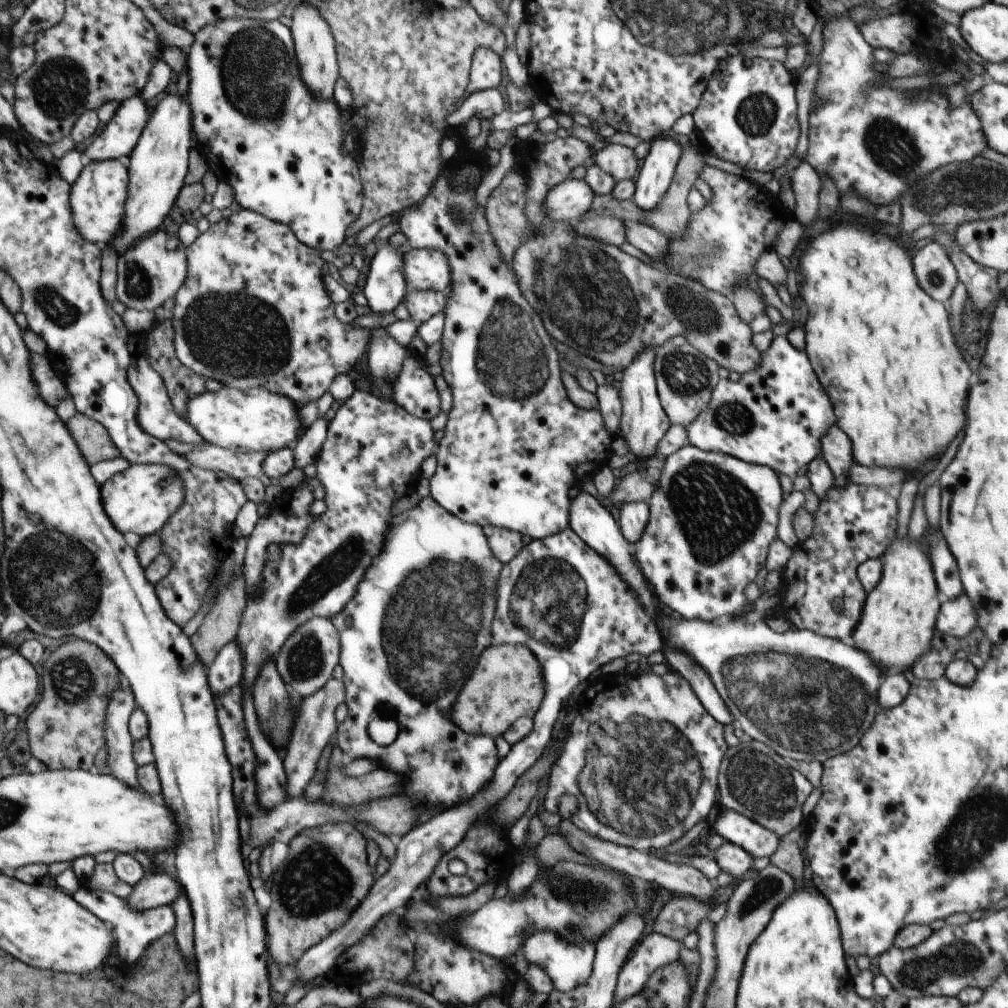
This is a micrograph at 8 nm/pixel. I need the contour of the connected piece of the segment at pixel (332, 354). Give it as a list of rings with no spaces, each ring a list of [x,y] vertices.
[[[249,209],[238,210],[230,218],[224,218],[219,223],[212,224],[209,230],[200,234],[196,241],[188,246],[186,251],[188,252],[189,274],[175,296],[171,322],[176,335],[177,358],[203,378],[214,379],[222,383],[223,386],[238,388],[238,390],[262,388],[274,392],[274,394],[282,394],[283,397],[290,398],[290,402],[294,402],[294,406],[300,410],[308,402],[318,401],[326,394],[336,376],[353,372],[357,363],[360,362],[360,358],[364,358],[364,354],[368,353],[369,329],[354,326],[353,323],[344,324],[336,318],[335,306],[337,304],[330,300],[323,284],[322,266],[325,261],[320,258],[318,249],[302,244],[286,224],[274,222]]]

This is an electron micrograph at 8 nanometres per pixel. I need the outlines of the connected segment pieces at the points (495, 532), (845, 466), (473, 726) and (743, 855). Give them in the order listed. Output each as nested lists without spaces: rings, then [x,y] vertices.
[[[487,526],[483,531],[494,558],[500,563],[507,564],[523,548],[523,536],[518,532],[506,530],[506,528],[496,528],[496,526]]]
[[[836,425],[828,431],[825,438],[821,440],[821,456],[826,460],[828,468],[834,476],[834,486],[848,484],[848,470],[854,462],[852,444],[848,436]]]
[[[520,644],[491,645],[482,652],[478,668],[464,684],[462,694],[454,704],[454,722],[468,734],[503,736],[518,718],[532,718],[544,698],[542,674],[534,654]]]
[[[725,841],[714,851],[714,859],[720,871],[732,874],[736,879],[742,879],[753,872],[753,859],[742,848]]]

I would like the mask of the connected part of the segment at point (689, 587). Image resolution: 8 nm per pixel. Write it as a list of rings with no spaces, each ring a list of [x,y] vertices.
[[[689,443],[670,454],[666,458],[662,476],[660,476],[658,484],[656,484],[652,498],[650,498],[650,520],[648,520],[648,524],[642,530],[642,538],[638,538],[638,542],[634,542],[634,555],[638,562],[638,567],[661,605],[669,608],[674,614],[689,620],[699,619],[705,622],[719,623],[720,621],[736,619],[742,616],[742,608],[747,603],[744,590],[750,583],[755,582],[758,572],[765,568],[770,544],[777,538],[779,510],[783,498],[779,476],[768,466],[751,465],[728,454],[722,454],[722,452],[700,450],[700,448]]]

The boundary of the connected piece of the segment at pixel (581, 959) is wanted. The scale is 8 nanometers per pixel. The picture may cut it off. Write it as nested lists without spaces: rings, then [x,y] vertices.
[[[552,930],[536,932],[529,936],[523,944],[524,956],[529,964],[542,966],[544,971],[553,983],[553,989],[561,993],[568,993],[580,985],[586,984],[593,970],[593,961],[595,960],[595,944],[570,944],[566,940],[560,940],[558,934]]]

